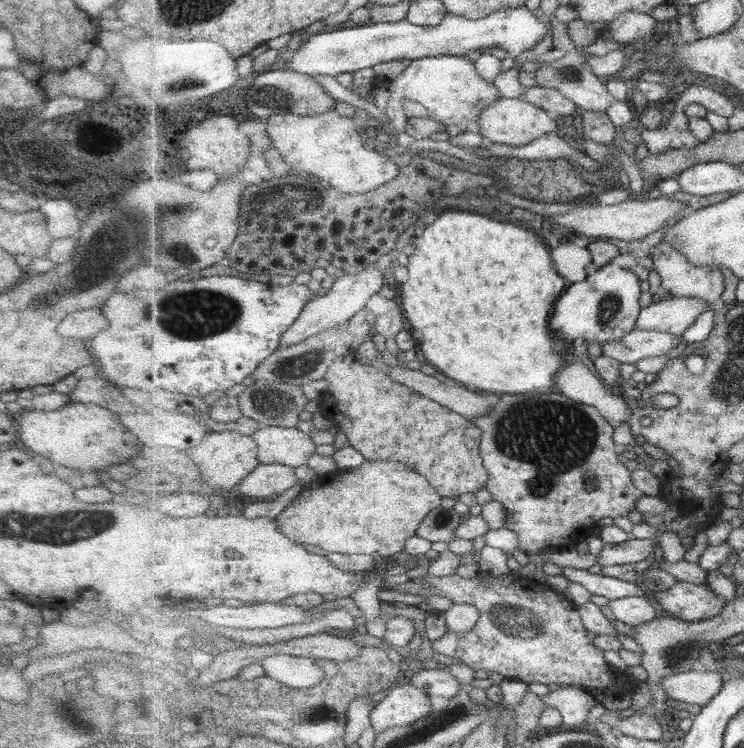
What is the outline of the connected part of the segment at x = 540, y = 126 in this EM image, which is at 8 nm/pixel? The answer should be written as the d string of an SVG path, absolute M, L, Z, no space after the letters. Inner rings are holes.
M502 98L492 105L486 106L478 116L478 132L487 142L503 144L511 147L523 147L533 143L541 136L551 133L563 133L564 130L557 126L555 115L527 102L522 98Z

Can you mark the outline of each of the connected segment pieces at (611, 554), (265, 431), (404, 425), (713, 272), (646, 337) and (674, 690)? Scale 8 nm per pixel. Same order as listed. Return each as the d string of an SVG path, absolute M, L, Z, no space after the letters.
M632 539L616 545L606 543L603 552L598 555L598 564L602 567L635 564L647 560L655 552L655 540Z
M262 426L252 437L258 442L260 465L276 463L303 468L318 449L312 437L296 427Z
M353 354L339 356L324 379L328 382L328 389L321 396L321 414L338 426L349 440L348 444L366 459L397 460L401 464L409 464L409 468L417 468L417 472L421 472L445 498L457 500L461 494L474 494L487 488L489 472L480 453L482 430L468 418L443 408L443 405L403 386L401 382L395 382L384 369L359 364L353 360Z
M664 240L652 247L651 258L654 269L661 278L661 291L668 291L674 298L695 296L699 300L708 302L710 306L715 306L725 292L725 276L719 268L693 264L684 253L679 252Z
M635 328L631 335L604 345L601 355L613 358L621 364L635 365L644 358L669 354L681 344L681 341L682 338L677 335Z
M683 672L660 680L660 686L667 699L679 700L687 704L707 706L723 688L721 672Z

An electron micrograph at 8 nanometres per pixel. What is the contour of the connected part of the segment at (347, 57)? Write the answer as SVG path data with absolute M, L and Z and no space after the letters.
M502 8L494 12L491 16L486 16L481 20L469 20L463 16L455 16L448 13L446 19L439 26L421 26L413 24L407 19L401 22L380 22L371 23L365 26L356 26L352 28L337 29L336 31L317 33L309 36L304 43L292 54L291 59L285 64L285 68L306 74L311 78L314 76L339 76L343 72L357 72L363 68L371 68L379 62L391 62L391 60L403 60L404 58L411 61L427 57L445 57L445 56L465 56L473 50L482 51L484 48L493 48L497 46L504 49L509 56L516 57L523 52L533 48L537 42L545 38L549 31L553 29L550 24L529 8Z

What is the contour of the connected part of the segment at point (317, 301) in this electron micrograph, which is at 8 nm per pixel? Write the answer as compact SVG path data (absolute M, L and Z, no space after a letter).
M372 264L359 274L338 275L332 288L325 295L317 295L315 299L311 299L305 305L304 311L297 319L297 323L293 324L288 332L285 332L283 339L281 339L280 348L277 348L277 350L287 346L295 346L295 344L308 340L311 336L317 335L323 330L347 324L357 312L365 309L371 297L383 288L382 271L377 269L376 264Z

